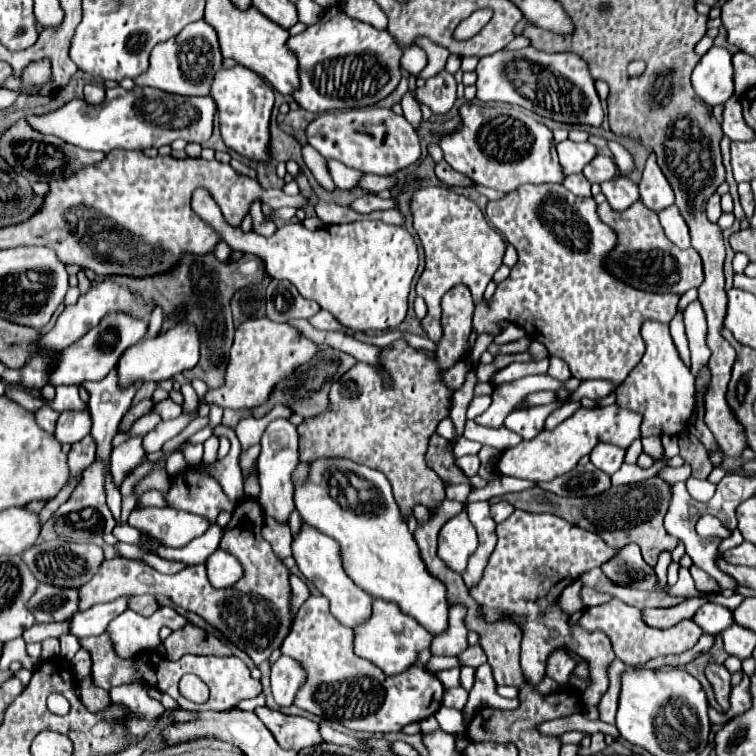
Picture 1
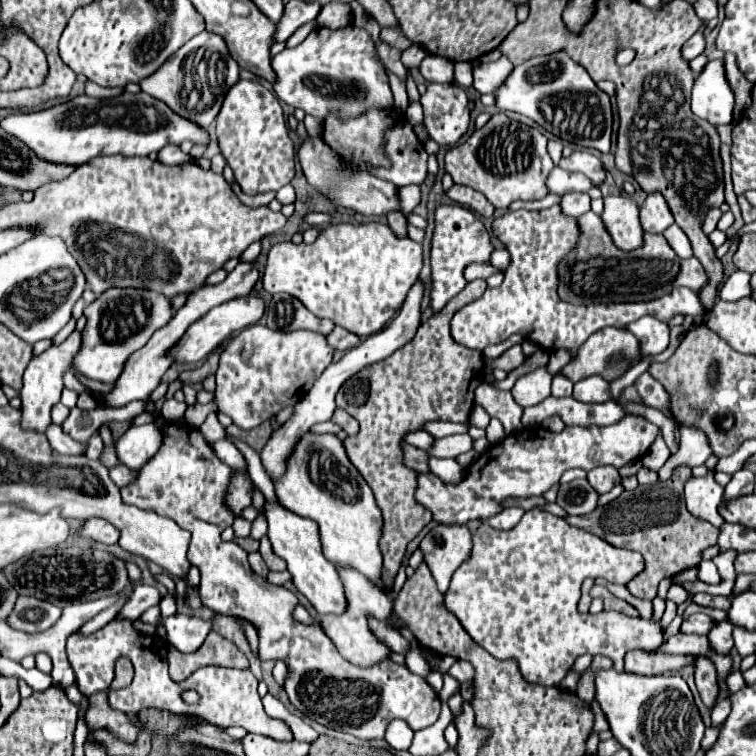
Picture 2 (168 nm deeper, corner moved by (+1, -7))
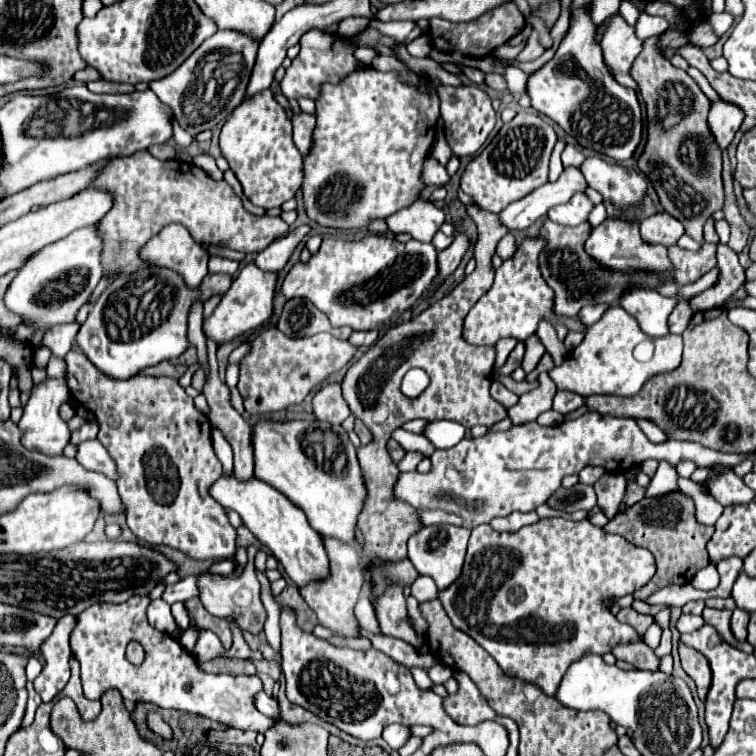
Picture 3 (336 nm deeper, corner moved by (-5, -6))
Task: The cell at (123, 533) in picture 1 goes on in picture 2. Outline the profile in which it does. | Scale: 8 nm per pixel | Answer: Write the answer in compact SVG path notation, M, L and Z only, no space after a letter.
M96 432L88 440L86 456L91 459L99 459L104 448L104 444L99 432Z

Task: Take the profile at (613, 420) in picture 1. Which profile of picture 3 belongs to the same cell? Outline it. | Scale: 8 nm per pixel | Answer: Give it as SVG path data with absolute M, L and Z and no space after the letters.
M587 411L577 419L565 419L559 425L543 427L537 421L523 423L523 425L511 425L507 431L487 431L479 439L461 439L455 447L441 451L437 449L431 455L431 471L429 473L399 473L399 479L395 483L395 499L405 501L415 507L419 513L419 521L423 525L441 525L451 523L465 529L475 529L481 523L489 523L495 517L507 517L513 511L535 511L539 505L543 505L551 493L555 493L561 485L561 479L565 475L579 473L587 465L601 465L609 473L617 471L623 473L631 467L641 465L647 459L667 459L673 465L677 465L683 459L693 461L697 467L709 467L715 463L731 465L735 467L749 455L729 455L721 451L707 449L703 445L691 443L691 441L665 441L665 443L651 443L641 427L633 419L619 419L611 415L601 415L597 411Z

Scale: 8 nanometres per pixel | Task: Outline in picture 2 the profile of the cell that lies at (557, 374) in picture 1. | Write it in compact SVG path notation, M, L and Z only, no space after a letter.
M561 372L553 376L553 388L551 388L551 394L553 396L571 396L571 390L573 390L573 382L569 378L565 378Z

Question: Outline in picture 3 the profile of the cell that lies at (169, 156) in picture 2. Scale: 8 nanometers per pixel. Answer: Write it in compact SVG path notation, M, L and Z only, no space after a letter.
M173 117L173 137L175 137L175 141L177 141L177 145L181 145L181 147L187 147L189 143L191 143L191 137L181 129L178 121L175 117Z

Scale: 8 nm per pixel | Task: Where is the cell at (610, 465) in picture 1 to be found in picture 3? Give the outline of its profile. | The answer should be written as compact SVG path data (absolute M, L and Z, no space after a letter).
M605 473L595 483L597 493L597 507L605 513L605 517L611 521L617 515L619 503L625 495L625 477L621 473Z

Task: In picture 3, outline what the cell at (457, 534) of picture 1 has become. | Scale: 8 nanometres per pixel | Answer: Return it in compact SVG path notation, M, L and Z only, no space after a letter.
M431 525L419 529L415 535L409 539L409 559L415 565L415 569L421 575L429 575L439 591L449 587L461 573L465 551L467 551L467 541L469 541L469 529L457 527L457 525Z

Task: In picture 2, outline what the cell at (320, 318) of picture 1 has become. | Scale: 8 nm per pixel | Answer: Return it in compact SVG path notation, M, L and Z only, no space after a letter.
M335 326L331 330L331 334L327 334L327 340L329 340L329 346L333 346L335 350L351 350L351 348L355 348L361 342L359 336L347 332L341 326Z

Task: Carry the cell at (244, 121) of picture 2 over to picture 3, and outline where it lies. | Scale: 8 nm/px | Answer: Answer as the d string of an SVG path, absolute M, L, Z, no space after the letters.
M269 89L243 101L223 125L219 137L221 153L229 161L231 171L239 179L245 197L263 209L281 207L295 197L303 181L303 157L291 141L291 119L273 99Z

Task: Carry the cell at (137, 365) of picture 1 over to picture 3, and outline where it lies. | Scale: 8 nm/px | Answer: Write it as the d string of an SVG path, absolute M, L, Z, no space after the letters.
M255 263L245 265L239 271L239 275L233 279L233 285L229 287L229 291L223 295L223 299L215 307L213 315L205 321L203 325L205 335L211 337L215 343L227 343L233 337L243 335L245 331L261 327L273 313L273 295L275 295L277 279L279 279L279 273L259 271Z

